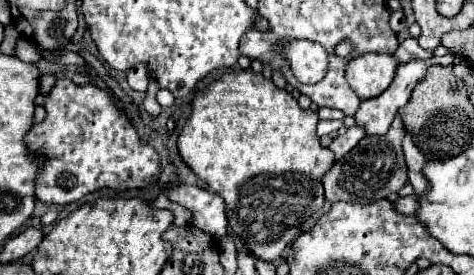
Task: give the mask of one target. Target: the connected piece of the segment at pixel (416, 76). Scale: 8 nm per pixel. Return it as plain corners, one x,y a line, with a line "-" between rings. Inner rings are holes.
437,57
431,59
411,59
401,63
393,83
373,99
365,99
355,113
357,125
365,125
367,135
383,135
389,131
397,111
409,101
413,87
425,77
427,67
437,63

